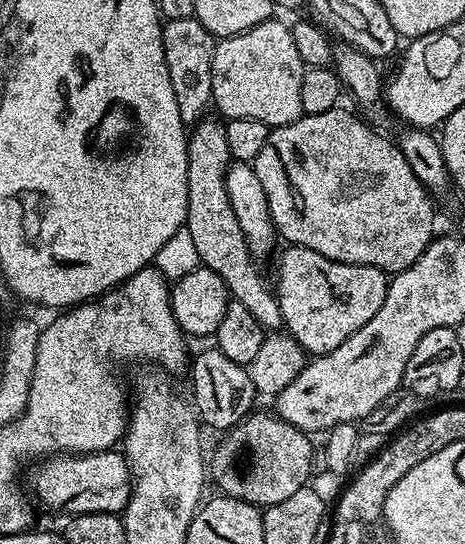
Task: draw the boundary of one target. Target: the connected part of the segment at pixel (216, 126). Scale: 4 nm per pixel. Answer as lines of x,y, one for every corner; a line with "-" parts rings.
204,118
190,129
187,138
187,222
185,227
197,246
199,263
213,270
225,282
231,300
241,302
249,314
257,318
264,330
279,330
284,327
281,306
276,293
259,281
256,261
241,234
241,222
229,206
229,190
225,190
223,176
233,163
229,154
229,142
225,142
224,121
219,118

